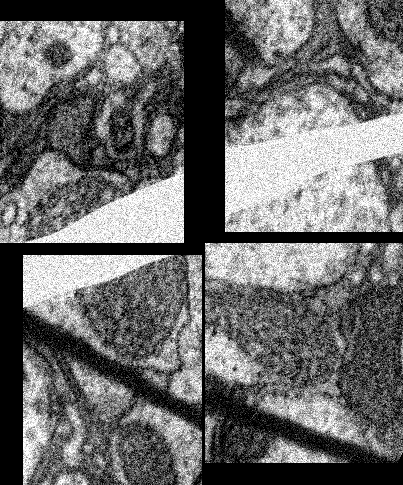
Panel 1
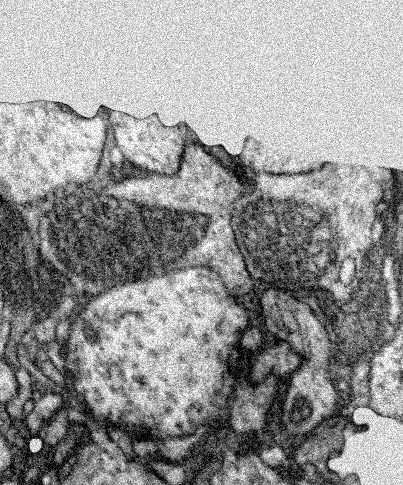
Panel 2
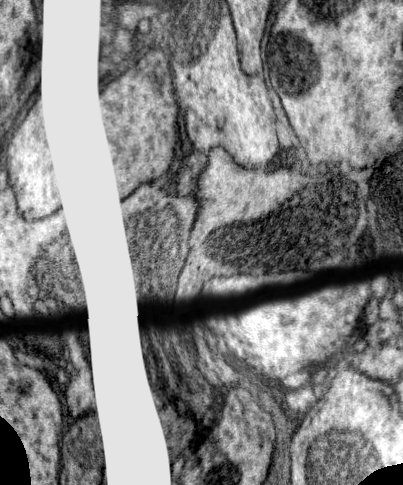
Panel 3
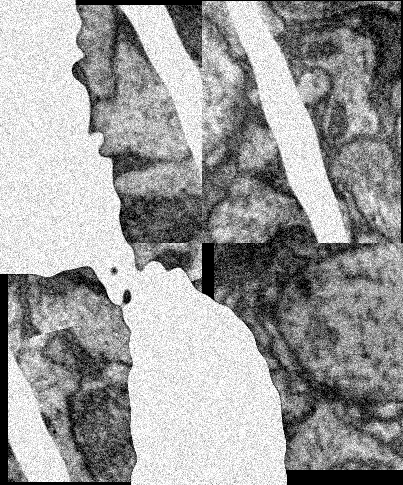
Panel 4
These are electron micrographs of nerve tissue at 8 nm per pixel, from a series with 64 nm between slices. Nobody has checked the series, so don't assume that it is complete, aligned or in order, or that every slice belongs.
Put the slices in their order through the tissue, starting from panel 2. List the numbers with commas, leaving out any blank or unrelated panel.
2, 4, 3, 1

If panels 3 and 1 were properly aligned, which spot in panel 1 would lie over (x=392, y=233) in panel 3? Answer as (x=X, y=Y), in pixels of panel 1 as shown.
(x=371, y=337)

